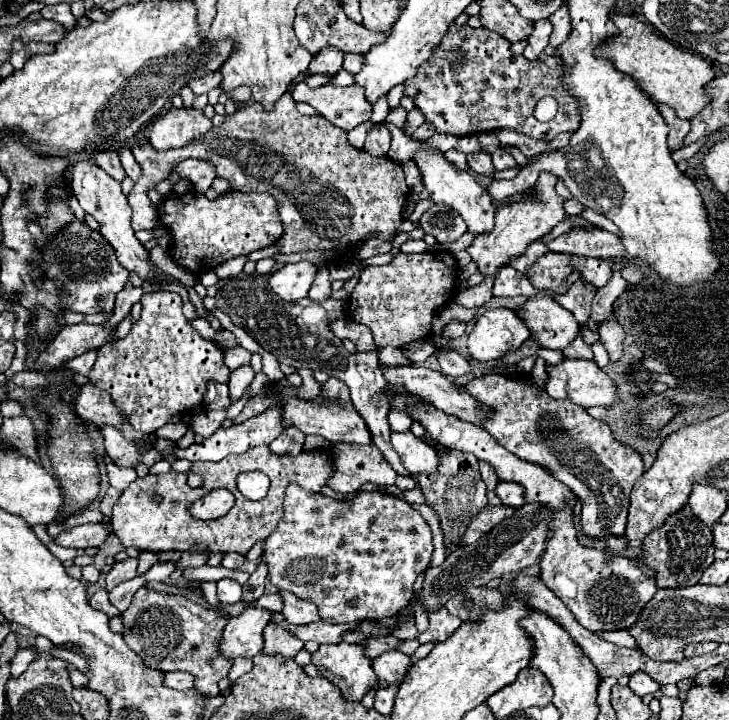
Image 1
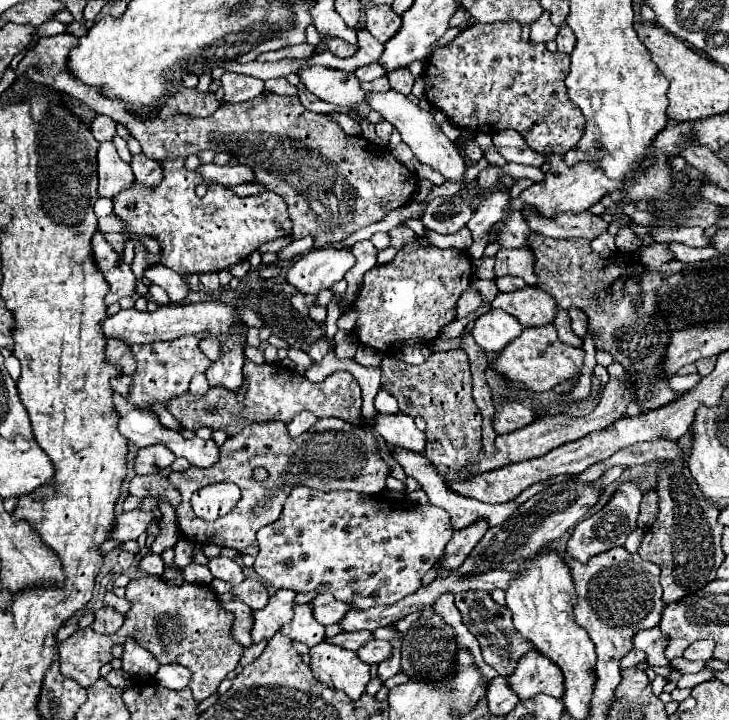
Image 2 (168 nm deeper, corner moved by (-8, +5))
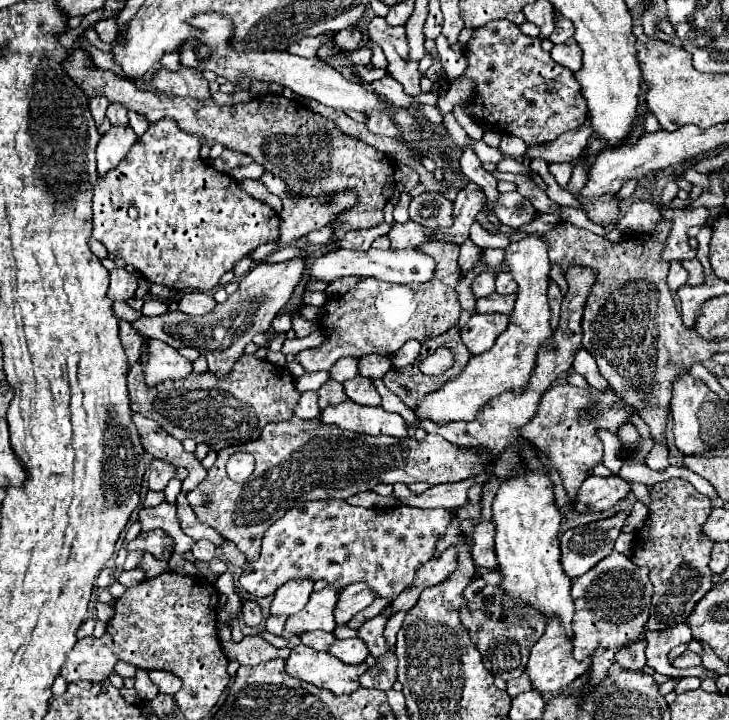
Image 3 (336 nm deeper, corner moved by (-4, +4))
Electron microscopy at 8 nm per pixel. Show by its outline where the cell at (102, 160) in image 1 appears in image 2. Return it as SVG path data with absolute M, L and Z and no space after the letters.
M97 116L91 124L91 134L95 136L97 142L111 142L115 136L115 122L107 116Z

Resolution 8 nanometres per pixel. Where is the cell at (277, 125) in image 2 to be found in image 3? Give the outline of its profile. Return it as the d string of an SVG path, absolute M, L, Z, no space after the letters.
M71 51L65 63L67 75L79 83L85 95L107 95L109 101L125 105L129 111L137 111L149 117L149 121L157 121L161 117L171 117L183 127L183 131L205 137L207 145L201 147L201 155L209 153L211 145L217 141L233 151L243 151L251 155L257 163L261 163L267 171L287 177L289 191L293 195L307 195L317 199L331 199L335 193L353 191L359 197L359 203L341 213L335 223L339 225L333 239L343 237L351 229L371 229L383 223L383 207L385 197L383 189L387 181L393 179L393 165L385 153L375 147L345 135L331 119L317 115L297 99L287 99L283 95L263 95L255 97L251 103L233 103L233 105L217 105L215 101L199 101L191 97L171 97L171 95L155 95L149 91L137 89L133 81L121 79L111 71L103 71L99 67L89 67L89 59L83 51Z

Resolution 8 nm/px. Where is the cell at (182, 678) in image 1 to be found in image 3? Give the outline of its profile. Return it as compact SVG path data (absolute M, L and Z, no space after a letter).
M149 671L149 679L153 681L153 685L157 685L159 693L167 693L167 695L175 695L181 689L179 677L167 675L165 671Z

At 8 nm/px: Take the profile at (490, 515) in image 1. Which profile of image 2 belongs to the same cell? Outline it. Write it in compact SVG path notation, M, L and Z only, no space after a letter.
M479 518L477 522L473 522L467 528L455 530L453 538L449 540L449 544L445 548L445 554L443 554L445 562L441 564L441 568L449 568L449 570L457 568L487 530L489 530L489 522L485 518Z

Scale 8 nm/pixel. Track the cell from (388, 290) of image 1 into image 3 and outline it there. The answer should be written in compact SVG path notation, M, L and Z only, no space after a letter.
M427 243L421 247L437 261L435 279L423 287L393 285L377 279L361 279L343 297L327 297L321 313L321 327L325 329L325 343L317 349L305 349L295 355L295 361L307 371L329 371L341 357L361 359L377 353L391 357L409 339L423 341L427 335L443 335L451 323L457 323L461 307L457 301L457 283L461 269L457 265L459 247L451 243Z

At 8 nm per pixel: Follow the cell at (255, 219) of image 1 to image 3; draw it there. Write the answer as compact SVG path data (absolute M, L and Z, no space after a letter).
M159 119L137 139L123 163L97 177L93 195L93 237L101 241L113 257L135 265L151 283L179 291L211 291L219 285L223 273L231 271L239 259L279 237L279 215L273 213L267 203L245 193L233 177L201 161L199 149L199 139L185 133L175 119Z

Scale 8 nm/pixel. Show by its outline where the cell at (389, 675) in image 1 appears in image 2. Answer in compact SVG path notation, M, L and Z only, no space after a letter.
M385 640L369 642L369 644L365 644L363 648L357 650L357 656L367 664L379 664L379 662L391 658L391 654L393 654L393 646Z

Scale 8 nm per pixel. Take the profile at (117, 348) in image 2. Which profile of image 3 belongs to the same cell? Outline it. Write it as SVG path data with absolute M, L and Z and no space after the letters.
M121 321L121 331L119 333L127 335L127 339L123 337L123 347L125 347L127 355L129 355L129 365L133 365L139 359L139 349L141 349L145 339L143 339L143 335L137 329L133 329L133 325L129 321Z

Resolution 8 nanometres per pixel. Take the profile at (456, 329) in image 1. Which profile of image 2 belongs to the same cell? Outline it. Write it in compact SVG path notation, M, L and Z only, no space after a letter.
M469 286L469 290L465 294L461 294L461 298L457 300L457 318L471 316L481 304L483 304L483 300L481 300L479 292L473 286Z

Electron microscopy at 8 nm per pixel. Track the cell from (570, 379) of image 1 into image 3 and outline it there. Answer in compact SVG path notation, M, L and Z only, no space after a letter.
M531 233L525 239L515 241L505 249L505 261L511 267L511 275L519 285L515 309L509 315L507 329L499 335L499 339L489 351L481 355L473 355L459 377L447 381L441 389L431 391L429 395L417 401L415 423L425 419L437 425L447 425L453 421L471 421L475 419L479 407L483 407L483 403L487 403L495 395L501 395L507 389L521 391L527 385L527 379L535 369L537 349L543 343L551 345L551 335L553 335L549 327L551 309L547 303L547 285L549 285L549 267L551 267L547 251L549 251L549 243L537 233Z

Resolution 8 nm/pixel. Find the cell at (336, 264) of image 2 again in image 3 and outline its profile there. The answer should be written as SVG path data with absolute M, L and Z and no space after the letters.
M337 249L333 253L327 253L323 257L319 257L313 265L311 265L311 277L317 281L325 281L331 283L335 279L347 277L347 275L355 275L355 277L375 277L381 281L389 281L389 283L405 283L405 285L421 285L421 283L429 283L435 277L435 259L429 257L427 253L419 251L419 249L407 249L407 251L393 251L393 249L369 249L369 251L347 251L347 249Z

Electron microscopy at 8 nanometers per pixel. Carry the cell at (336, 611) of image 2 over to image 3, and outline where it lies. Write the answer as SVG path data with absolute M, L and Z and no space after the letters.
M367 583L347 585L339 595L339 603L337 603L337 609L335 609L335 621L347 623L353 615L357 615L365 607L369 607L375 599L377 599L377 595L375 595L373 589L369 589Z

